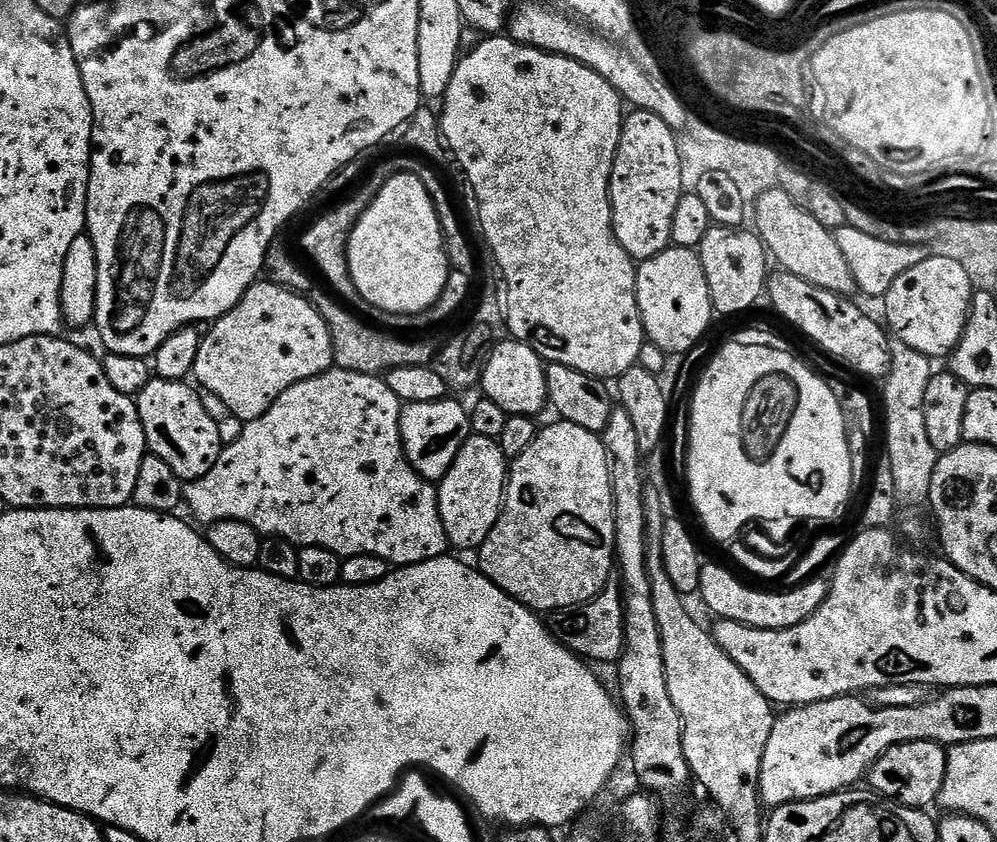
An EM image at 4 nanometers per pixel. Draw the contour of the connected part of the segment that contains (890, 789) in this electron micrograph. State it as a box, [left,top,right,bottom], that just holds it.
[870,742,948,809]

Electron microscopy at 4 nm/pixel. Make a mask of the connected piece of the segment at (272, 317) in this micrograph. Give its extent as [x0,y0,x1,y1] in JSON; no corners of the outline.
[194,282,334,422]

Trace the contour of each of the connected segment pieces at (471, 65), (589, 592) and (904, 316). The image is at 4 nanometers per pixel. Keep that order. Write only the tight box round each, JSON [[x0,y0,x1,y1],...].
[[439,34,646,382],[478,419,616,614],[882,254,973,358]]

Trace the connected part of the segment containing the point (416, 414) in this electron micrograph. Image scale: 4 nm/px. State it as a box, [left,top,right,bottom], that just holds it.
[401,398,472,482]

